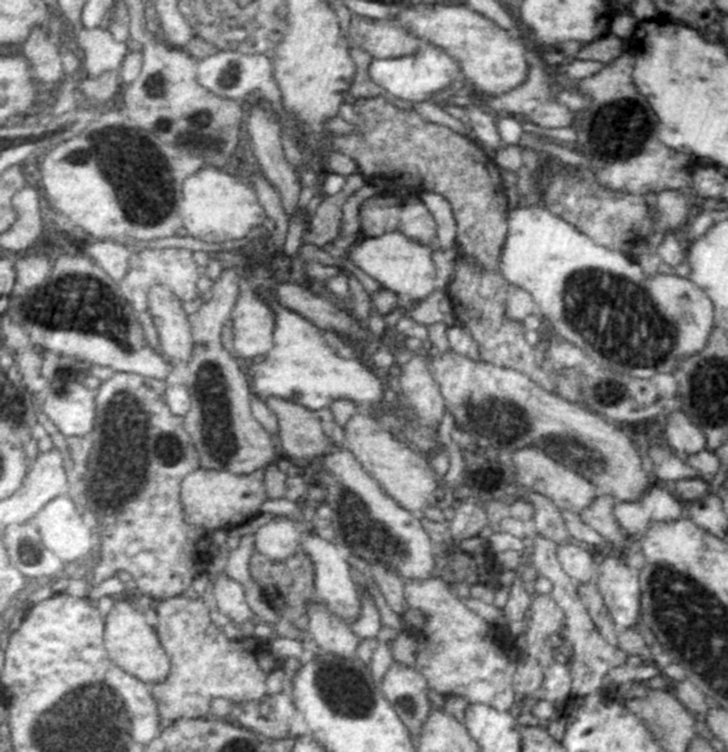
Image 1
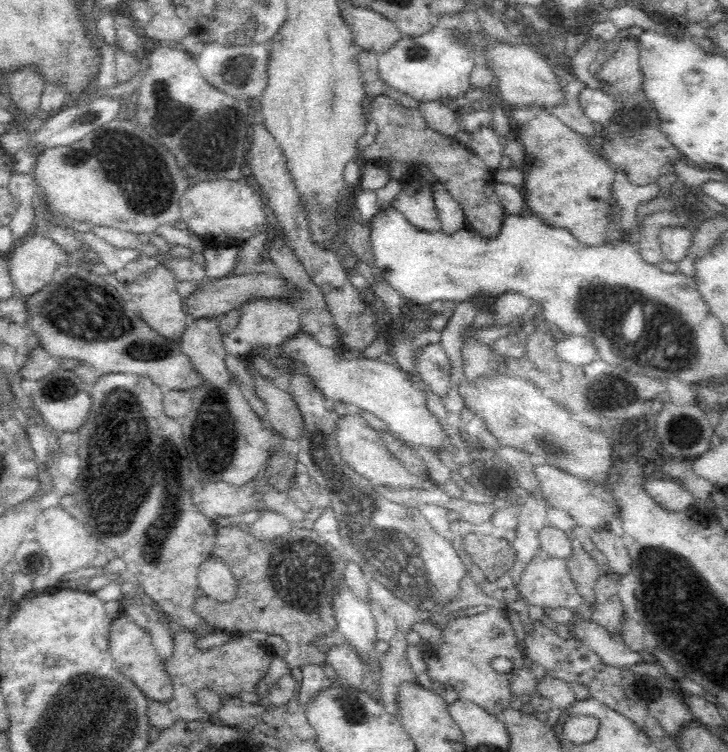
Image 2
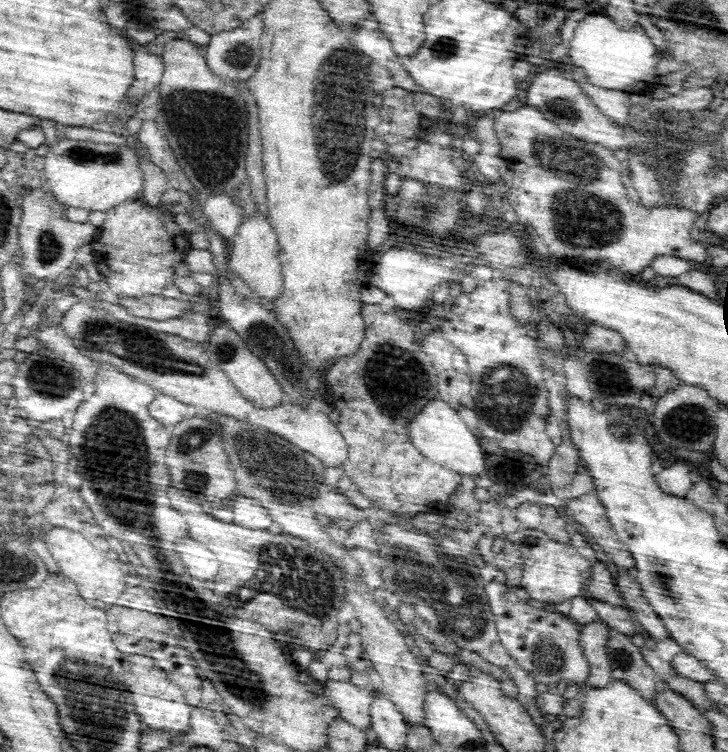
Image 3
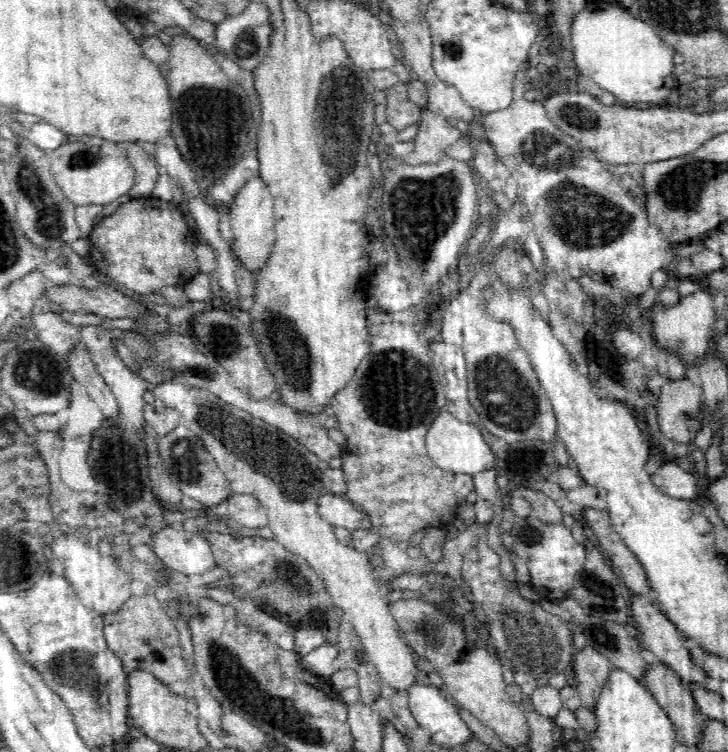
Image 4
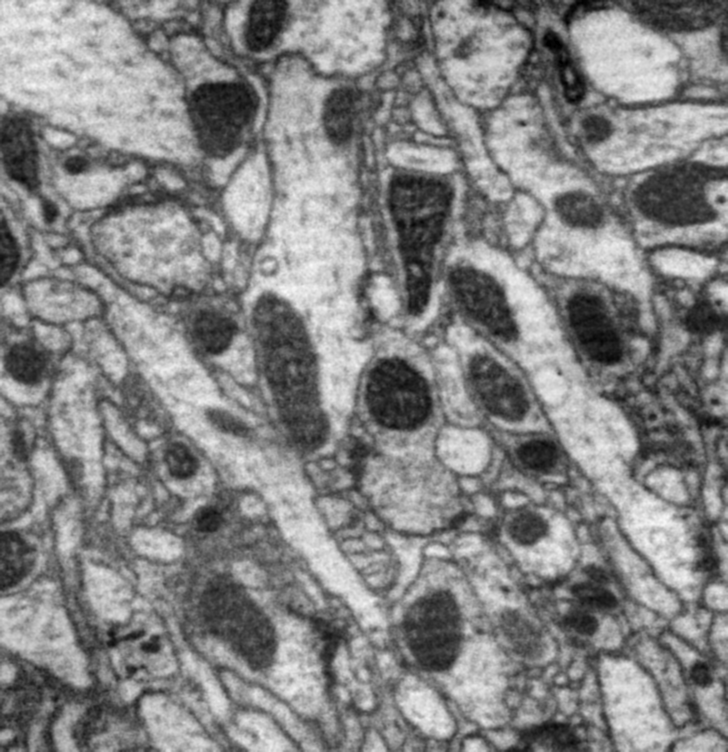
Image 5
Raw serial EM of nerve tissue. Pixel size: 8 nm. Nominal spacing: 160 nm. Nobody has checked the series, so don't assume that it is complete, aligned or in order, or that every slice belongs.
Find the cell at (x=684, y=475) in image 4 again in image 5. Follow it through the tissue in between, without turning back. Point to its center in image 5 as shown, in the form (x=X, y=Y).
(x=667, y=482)

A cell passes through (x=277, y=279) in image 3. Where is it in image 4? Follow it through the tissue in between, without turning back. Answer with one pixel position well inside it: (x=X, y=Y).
(x=252, y=215)

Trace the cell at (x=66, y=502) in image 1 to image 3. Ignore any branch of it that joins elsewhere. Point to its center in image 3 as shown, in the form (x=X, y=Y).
(x=101, y=580)

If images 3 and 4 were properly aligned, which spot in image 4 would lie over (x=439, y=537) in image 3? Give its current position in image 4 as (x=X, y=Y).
(x=439, y=537)

